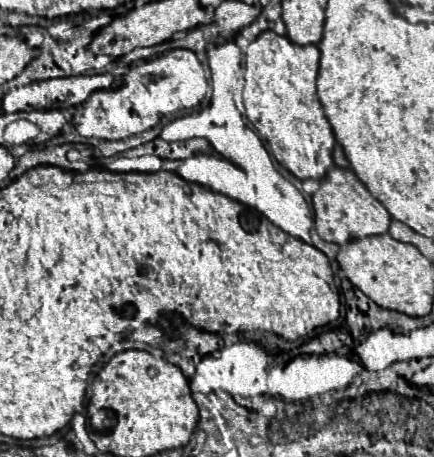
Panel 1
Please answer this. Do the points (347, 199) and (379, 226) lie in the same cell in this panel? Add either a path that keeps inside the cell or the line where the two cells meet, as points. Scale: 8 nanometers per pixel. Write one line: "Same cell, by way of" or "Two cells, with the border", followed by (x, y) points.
Same cell, by way of (366, 221)

